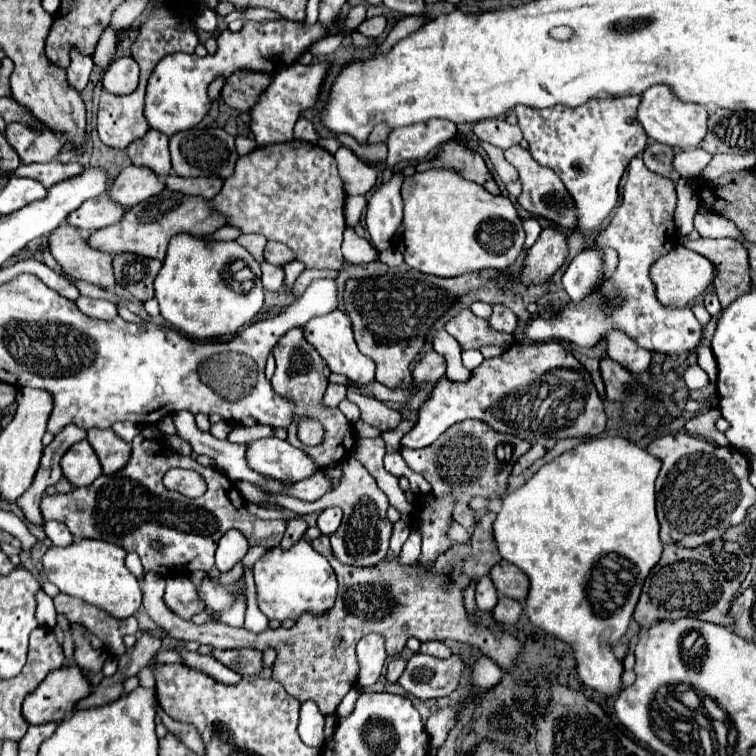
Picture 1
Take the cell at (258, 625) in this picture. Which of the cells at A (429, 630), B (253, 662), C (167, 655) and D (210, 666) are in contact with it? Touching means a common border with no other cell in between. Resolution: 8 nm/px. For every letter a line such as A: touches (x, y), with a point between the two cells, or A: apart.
A: touches (254, 632)
B: apart
C: apart
D: apart

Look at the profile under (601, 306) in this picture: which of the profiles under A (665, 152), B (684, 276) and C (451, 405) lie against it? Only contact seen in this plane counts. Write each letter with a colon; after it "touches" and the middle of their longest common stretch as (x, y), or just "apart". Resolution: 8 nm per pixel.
A: touches (656, 172)
B: touches (652, 279)
C: touches (545, 341)

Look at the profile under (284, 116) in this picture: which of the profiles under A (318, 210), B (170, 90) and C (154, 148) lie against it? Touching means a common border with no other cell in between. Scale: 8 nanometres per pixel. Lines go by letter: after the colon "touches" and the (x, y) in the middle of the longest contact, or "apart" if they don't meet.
A: touches (276, 143)
B: touches (284, 68)
C: apart

